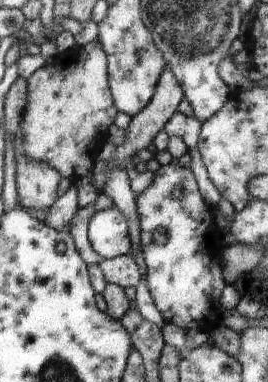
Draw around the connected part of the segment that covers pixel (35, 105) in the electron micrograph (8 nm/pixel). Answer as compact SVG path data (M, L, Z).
M95 40L86 46L75 45L70 50L57 54L52 66L39 68L27 81L29 90L28 104L21 125L22 150L31 160L46 163L60 172L64 178L76 181L87 176L92 184L92 169L109 138L109 130L114 127L118 113L112 98L111 83L108 79L108 60L100 43Z

